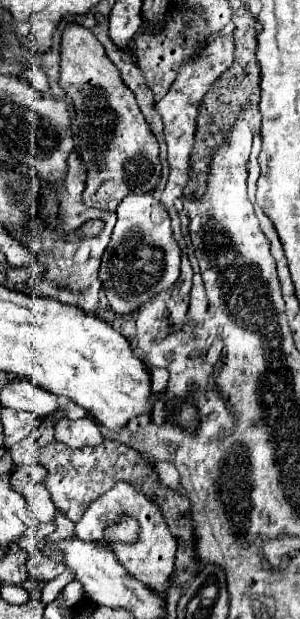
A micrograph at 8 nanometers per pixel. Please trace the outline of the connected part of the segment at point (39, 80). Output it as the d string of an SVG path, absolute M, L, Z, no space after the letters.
M31 68L31 70L23 72L23 78L29 80L39 92L49 92L49 82L47 82L47 76L41 68Z

